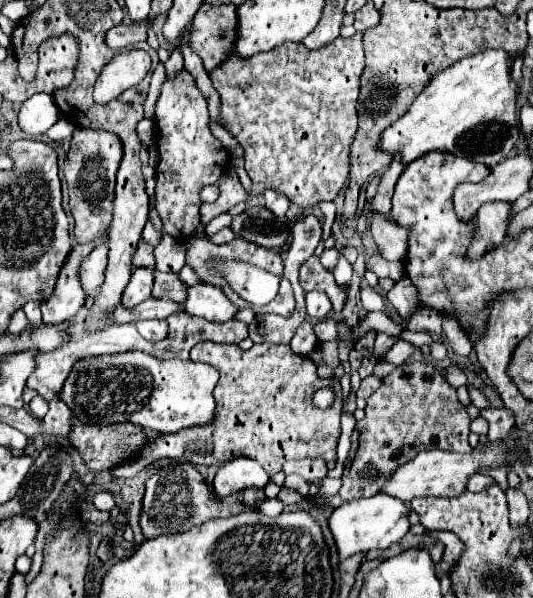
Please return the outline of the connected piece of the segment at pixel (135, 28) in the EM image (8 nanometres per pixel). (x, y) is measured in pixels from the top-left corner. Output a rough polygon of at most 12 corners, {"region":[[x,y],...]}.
{"region":[[146,19],[142,25],[118,25],[106,33],[110,49],[124,49],[148,39]]}

